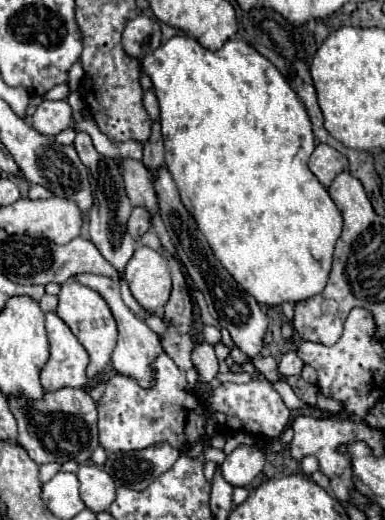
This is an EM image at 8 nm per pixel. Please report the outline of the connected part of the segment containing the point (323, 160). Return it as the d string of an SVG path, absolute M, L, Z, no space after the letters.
M317 144L315 152L309 158L309 170L319 178L319 182L325 188L335 180L337 174L345 172L347 166L349 166L347 158L327 144Z

